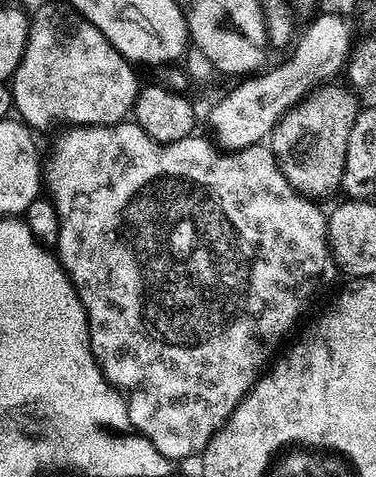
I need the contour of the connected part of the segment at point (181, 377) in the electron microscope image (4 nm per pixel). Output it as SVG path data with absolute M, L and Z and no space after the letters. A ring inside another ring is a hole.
M135 121L109 123L99 127L72 127L65 131L68 132L57 141L56 148L52 151L52 160L49 163L47 160L46 163L46 191L52 202L56 204L56 212L60 217L60 232L54 244L54 251L88 314L92 352L100 362L104 375L113 384L132 391L132 410L129 411L132 430L145 435L154 445L154 449L158 449L158 453L162 453L173 461L188 459L191 455L199 456L214 435L222 429L225 421L232 416L237 405L244 400L249 389L255 385L257 379L273 362L274 356L281 350L280 342L291 333L292 326L300 319L300 314L311 305L312 298L315 297L316 290L320 287L320 282L332 283L335 281L336 275L338 276L336 260L332 258L330 250L328 216L325 208L320 208L318 205L320 203L315 198L309 198L292 187L290 181L284 176L276 155L268 145L229 151L221 149L211 138L203 139L200 133L182 137L182 141L154 145L154 140ZM160 173L188 175L196 181L216 187L218 191L214 189L214 193L220 195L216 199L220 201L220 205L224 205L228 219L222 219L222 225L206 225L206 241L198 241L198 237L192 233L192 227L188 225L188 229L186 229L188 233L178 233L184 237L170 235L170 239L164 241L164 251L160 245L162 239L152 239L154 233L144 233L144 237L140 237L138 229L134 229L132 223L130 225L124 223L124 219L122 219L124 201L142 183L146 183L148 179L152 179Z

